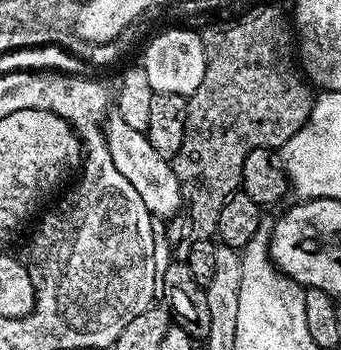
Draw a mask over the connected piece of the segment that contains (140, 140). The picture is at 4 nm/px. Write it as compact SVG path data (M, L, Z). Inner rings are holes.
M117 113L111 114L110 117L108 123L106 122L104 132L116 171L119 171L120 175L123 175L124 179L128 180L128 183L131 183L132 187L139 192L140 199L143 200L153 218L174 217L182 205L182 196L173 164L167 158L157 154L145 133L133 130L124 119L120 119Z

